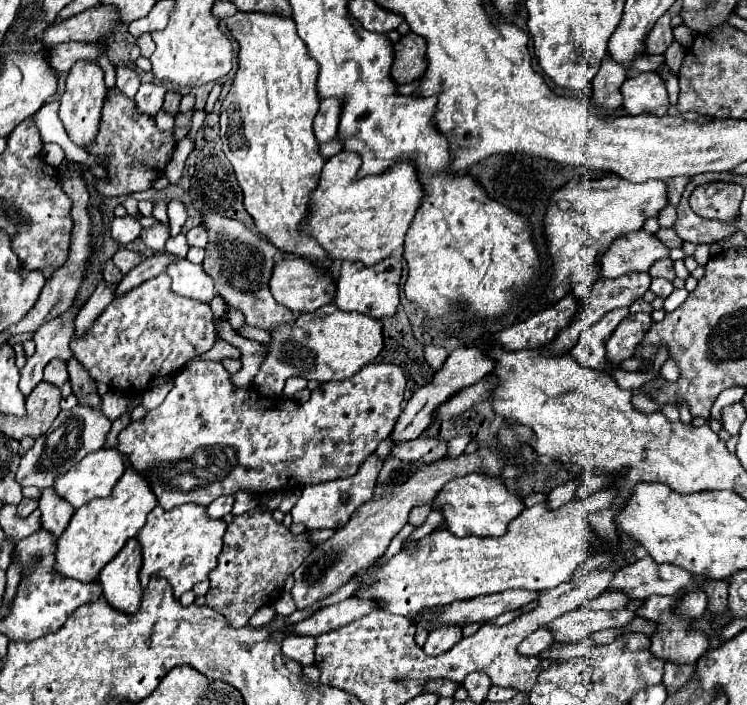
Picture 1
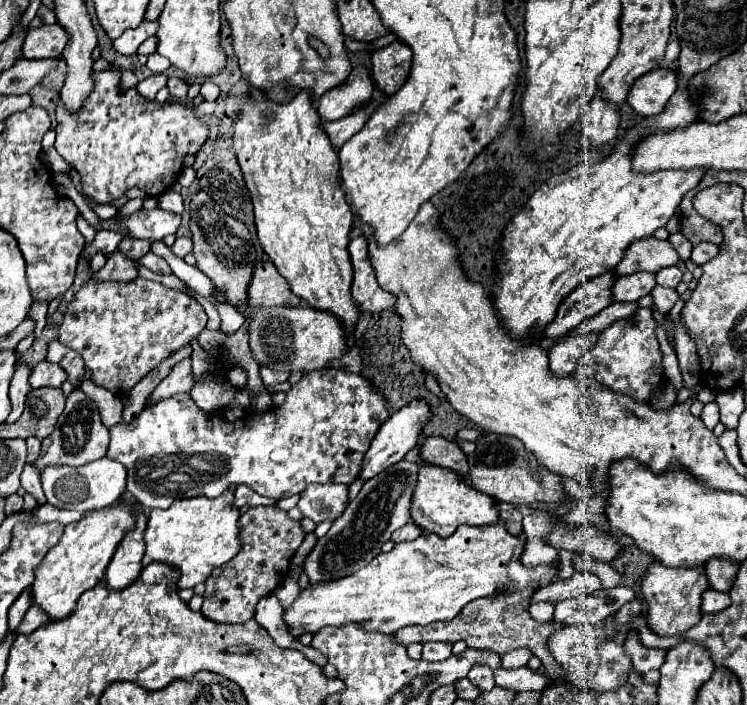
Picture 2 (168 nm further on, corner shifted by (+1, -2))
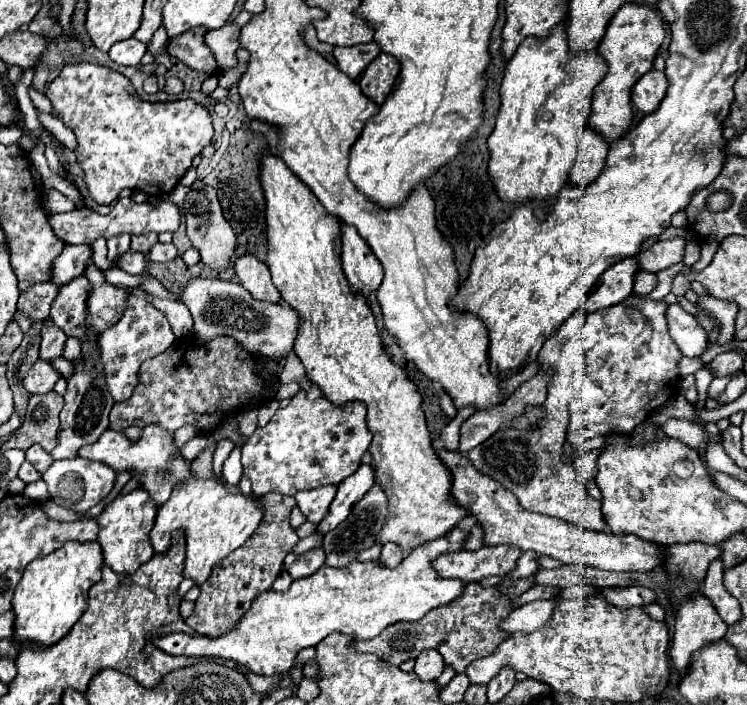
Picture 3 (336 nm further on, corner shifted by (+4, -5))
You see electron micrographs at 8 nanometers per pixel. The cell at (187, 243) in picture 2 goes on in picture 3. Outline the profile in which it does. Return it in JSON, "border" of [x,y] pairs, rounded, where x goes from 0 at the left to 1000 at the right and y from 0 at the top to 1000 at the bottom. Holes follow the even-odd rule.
{"border":[[[205,346],[205,352],[199,355],[199,369],[202,372],[229,372],[237,366],[237,352],[232,346]]]}

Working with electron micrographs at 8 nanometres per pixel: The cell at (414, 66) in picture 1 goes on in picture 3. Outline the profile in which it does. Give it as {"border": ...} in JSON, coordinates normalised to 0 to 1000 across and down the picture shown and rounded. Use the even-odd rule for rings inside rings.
{"border":[[[507,77],[483,102],[483,111],[481,111],[483,130],[489,130],[489,136],[494,142],[499,142],[505,150],[510,150],[515,145],[515,139],[521,136],[531,105],[534,105],[534,88],[521,77]]]}

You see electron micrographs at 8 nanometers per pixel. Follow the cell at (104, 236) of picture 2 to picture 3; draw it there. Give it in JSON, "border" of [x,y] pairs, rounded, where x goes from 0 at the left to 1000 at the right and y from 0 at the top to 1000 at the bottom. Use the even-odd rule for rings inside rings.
{"border":[[[114,346],[106,349],[84,349],[76,369],[68,374],[68,397],[71,403],[90,403],[92,397],[111,389],[114,374],[122,366],[122,352]]]}

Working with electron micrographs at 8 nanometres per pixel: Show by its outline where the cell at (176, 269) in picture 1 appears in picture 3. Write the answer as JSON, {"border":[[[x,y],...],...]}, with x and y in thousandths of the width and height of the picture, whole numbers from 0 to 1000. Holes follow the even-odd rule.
{"border":[[[167,357],[159,363],[157,369],[157,380],[167,383],[170,389],[191,389],[197,386],[197,369],[194,360],[183,360],[183,357]]]}

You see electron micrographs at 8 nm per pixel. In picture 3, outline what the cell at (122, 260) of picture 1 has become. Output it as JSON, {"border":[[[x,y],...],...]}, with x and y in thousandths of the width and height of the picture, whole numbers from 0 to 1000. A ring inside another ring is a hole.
{"border":[[[207,329],[189,332],[189,335],[178,335],[178,340],[175,340],[175,355],[194,360],[194,357],[199,357],[199,352],[205,349],[205,343],[210,343],[210,332],[207,332]]]}

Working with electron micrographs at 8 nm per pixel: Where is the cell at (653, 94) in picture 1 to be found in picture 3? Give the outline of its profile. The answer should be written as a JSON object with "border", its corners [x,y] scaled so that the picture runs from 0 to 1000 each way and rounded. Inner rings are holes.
{"border":[[[871,99],[847,122],[845,145],[853,156],[858,156],[861,162],[869,162],[882,153],[885,142],[893,133],[893,125],[896,125],[896,113],[890,102]]]}

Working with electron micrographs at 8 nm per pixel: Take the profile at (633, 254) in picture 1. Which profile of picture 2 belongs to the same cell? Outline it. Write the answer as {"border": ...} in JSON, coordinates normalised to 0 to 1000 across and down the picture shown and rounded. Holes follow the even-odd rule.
{"border":[[[865,336],[865,339],[854,339],[846,348],[841,348],[835,367],[822,382],[825,393],[846,390],[851,384],[878,387],[886,379],[905,376],[908,359],[900,353],[900,348],[894,342],[881,342],[878,336]],[[835,367],[838,367],[838,373],[835,373]]]}

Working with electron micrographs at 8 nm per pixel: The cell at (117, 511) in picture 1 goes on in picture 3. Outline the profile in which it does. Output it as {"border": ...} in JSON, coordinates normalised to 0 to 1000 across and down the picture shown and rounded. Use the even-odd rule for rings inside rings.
{"border":[[[92,769],[76,783],[55,794],[44,794],[33,809],[28,828],[17,845],[17,911],[23,916],[50,913],[71,916],[76,913],[106,879],[106,874],[119,860],[119,834],[135,823],[135,777],[133,769],[103,772]]]}

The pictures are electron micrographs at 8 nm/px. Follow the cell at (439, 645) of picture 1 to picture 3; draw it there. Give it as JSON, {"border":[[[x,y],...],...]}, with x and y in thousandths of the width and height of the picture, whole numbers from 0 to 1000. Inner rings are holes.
{"border":[[[580,922],[564,925],[564,930],[556,939],[556,956],[566,967],[585,965],[590,959],[593,948],[596,948],[596,939],[590,936],[590,928],[588,925],[580,925]]]}

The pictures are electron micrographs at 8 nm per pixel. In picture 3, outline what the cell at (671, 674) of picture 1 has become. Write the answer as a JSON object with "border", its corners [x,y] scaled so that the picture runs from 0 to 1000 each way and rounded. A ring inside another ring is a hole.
{"border":[[[938,840],[925,843],[920,854],[914,854],[904,868],[904,896],[898,913],[898,936],[901,945],[917,959],[925,928],[941,913],[957,911],[973,896],[973,885],[960,871],[957,860]]]}

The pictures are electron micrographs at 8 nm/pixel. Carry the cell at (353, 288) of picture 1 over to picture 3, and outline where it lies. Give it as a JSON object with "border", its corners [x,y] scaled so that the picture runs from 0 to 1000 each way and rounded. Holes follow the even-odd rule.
{"border":[[[456,318],[456,335],[459,335],[456,369],[467,403],[473,406],[473,411],[481,414],[491,414],[491,411],[502,414],[513,397],[510,372],[473,321]]]}

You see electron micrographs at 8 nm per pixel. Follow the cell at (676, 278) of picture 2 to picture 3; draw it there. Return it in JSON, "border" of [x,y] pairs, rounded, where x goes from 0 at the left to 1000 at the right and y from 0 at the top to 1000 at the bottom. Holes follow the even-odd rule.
{"border":[[[906,389],[904,397],[901,397],[901,411],[898,414],[906,417],[906,420],[917,420],[920,411],[925,411],[925,397],[914,389]]]}

